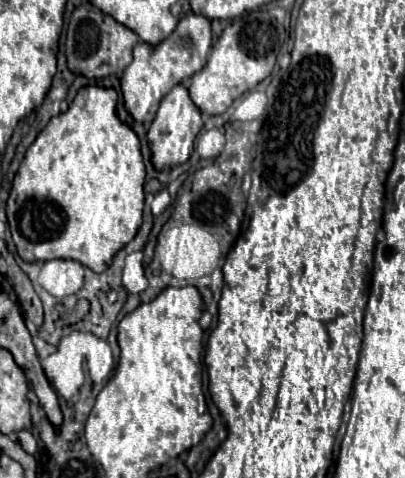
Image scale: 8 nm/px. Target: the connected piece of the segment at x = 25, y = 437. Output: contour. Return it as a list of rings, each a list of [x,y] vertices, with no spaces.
[[[24,429],[24,431],[16,433],[16,435],[18,435],[18,441],[20,441],[20,445],[22,445],[22,449],[24,449],[26,453],[38,455],[38,441],[36,441],[36,437],[34,437],[28,429]]]

